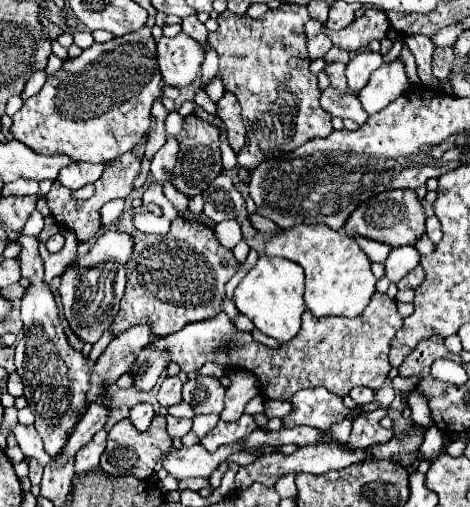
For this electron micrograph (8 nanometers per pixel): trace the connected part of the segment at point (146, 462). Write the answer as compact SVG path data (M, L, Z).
M155 416L149 430L147 432L139 432L129 418L123 418L121 422L117 422L107 436L107 448L101 456L101 468L111 474L111 476L137 476L139 480L147 480L153 470L155 464L161 462L169 452L173 450L173 440L167 434L167 420L165 416Z

